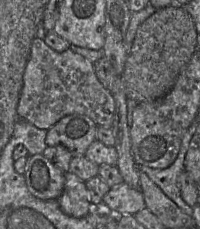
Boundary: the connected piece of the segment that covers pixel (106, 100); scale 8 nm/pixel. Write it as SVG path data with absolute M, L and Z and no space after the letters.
M35 38L23 75L17 114L21 120L46 131L71 114L86 115L97 126L111 128L115 116L115 100L112 92L98 80L93 63L70 49L55 52L43 39Z

